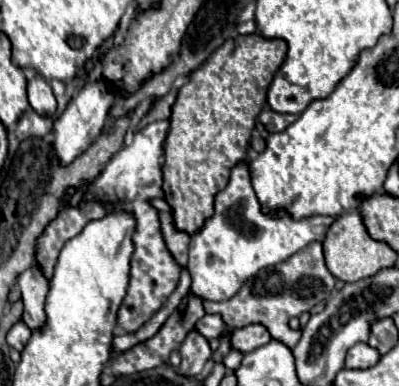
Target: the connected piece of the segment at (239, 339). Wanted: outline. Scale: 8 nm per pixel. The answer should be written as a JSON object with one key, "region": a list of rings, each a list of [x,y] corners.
{"region":[[[251,324],[251,326],[237,328],[237,330],[231,332],[231,348],[239,350],[243,354],[267,344],[269,340],[271,340],[269,332],[259,324]]]}

